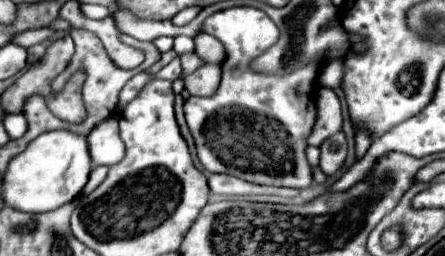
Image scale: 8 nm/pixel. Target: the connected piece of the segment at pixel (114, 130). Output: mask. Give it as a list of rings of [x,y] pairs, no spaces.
[[[109,117],[107,121],[101,121],[91,133],[89,133],[89,151],[93,165],[115,165],[125,157],[125,145],[119,137],[119,121],[117,117]]]

